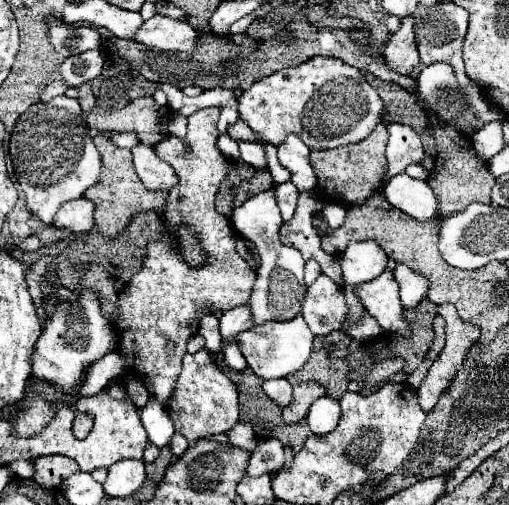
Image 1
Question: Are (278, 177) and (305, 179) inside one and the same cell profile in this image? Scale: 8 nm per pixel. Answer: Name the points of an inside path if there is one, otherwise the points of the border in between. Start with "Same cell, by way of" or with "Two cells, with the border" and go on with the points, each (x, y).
Two cells, with the border (277, 147), (277, 157), (279, 162), (281, 163), (281, 166), (285, 167), (287, 170), (289, 170), (289, 172), (291, 172), (290, 181)

